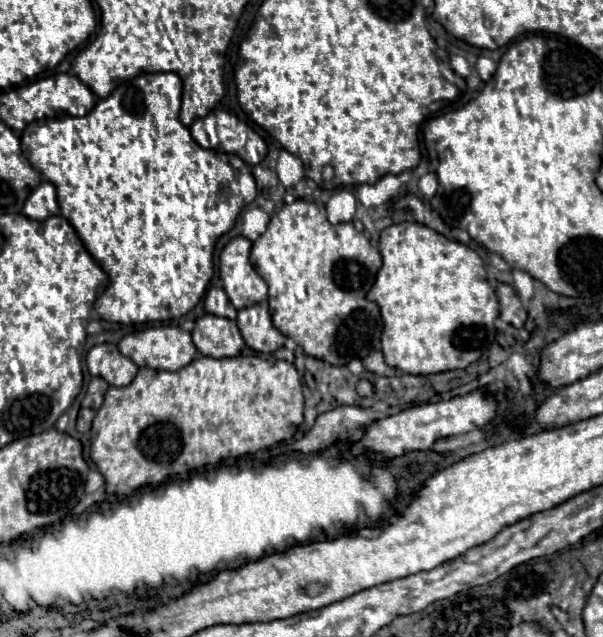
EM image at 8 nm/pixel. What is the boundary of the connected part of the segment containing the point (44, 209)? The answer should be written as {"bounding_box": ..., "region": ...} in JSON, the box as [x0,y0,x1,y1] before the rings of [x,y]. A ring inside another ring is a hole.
{"bounding_box":[22,181,60,221],"region":[[[44,181],[38,189],[34,189],[30,193],[30,197],[26,199],[22,213],[30,219],[36,219],[36,221],[44,221],[52,215],[58,215],[60,207],[58,207],[58,201],[56,201],[54,185]]]}

